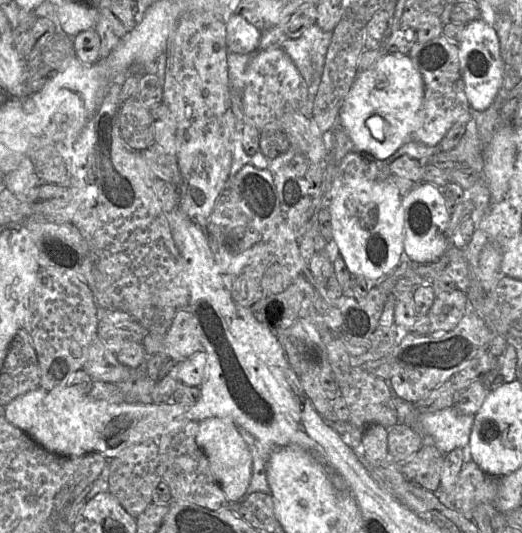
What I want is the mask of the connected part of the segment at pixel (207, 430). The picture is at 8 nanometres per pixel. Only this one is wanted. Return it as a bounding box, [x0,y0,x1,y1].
[196,418,252,504]

